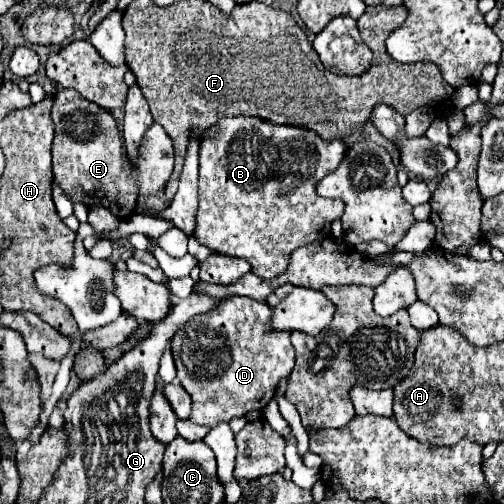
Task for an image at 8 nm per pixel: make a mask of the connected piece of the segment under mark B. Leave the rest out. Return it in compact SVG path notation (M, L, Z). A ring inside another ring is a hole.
M258 116L220 118L204 132L200 142L200 202L194 228L196 240L218 254L248 260L252 272L264 280L282 274L292 250L306 246L312 240L332 236L330 224L344 212L344 202L340 198L322 198L316 192L316 184L340 166L344 150L346 144L342 140L324 142L312 130L298 126L272 124L268 120L260 120Z

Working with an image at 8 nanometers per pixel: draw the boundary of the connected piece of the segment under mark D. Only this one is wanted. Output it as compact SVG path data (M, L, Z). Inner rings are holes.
M232 296L214 308L208 314L194 316L180 328L172 338L172 356L178 370L178 380L184 390L192 396L192 414L194 424L208 428L218 426L220 422L230 422L234 416L244 416L252 410L264 410L264 406L274 396L276 384L282 376L288 376L294 368L294 348L288 332L272 330L268 326L270 308L266 302L252 300L248 296Z

